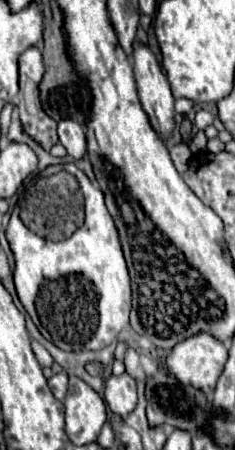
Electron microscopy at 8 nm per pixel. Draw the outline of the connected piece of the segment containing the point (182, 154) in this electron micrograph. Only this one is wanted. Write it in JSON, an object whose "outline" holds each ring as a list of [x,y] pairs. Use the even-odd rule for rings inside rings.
{"outline":[[[180,143],[180,145],[174,145],[170,149],[170,157],[172,157],[172,163],[176,167],[178,173],[184,173],[184,169],[188,169],[188,161],[190,161],[190,149],[186,143]]]}

